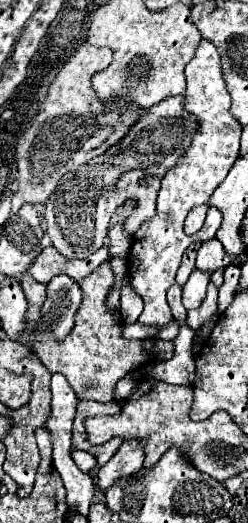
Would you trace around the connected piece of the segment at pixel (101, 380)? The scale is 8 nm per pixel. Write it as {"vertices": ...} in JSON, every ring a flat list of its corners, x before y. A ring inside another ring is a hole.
{"vertices":[[109,261,99,265,89,277,81,279,81,291,83,291,83,303,75,315,75,327,67,335,63,343,57,343,57,339,49,339,49,335,37,335,33,345,29,343,29,333,37,329,39,309,45,297,45,285,35,281,29,273,25,273,25,279,21,279,21,287,29,299,29,327,25,335,19,337,19,343,33,349,35,355,45,363,45,367,51,373,63,373,69,381,69,385,75,389,79,399,93,399,107,403,113,399,113,387,115,383,125,377,131,369,135,369,141,363,147,363,147,355,139,341,127,341,121,337,121,325,123,321,109,313,105,309,105,295,113,283,113,273,109,267]]}

